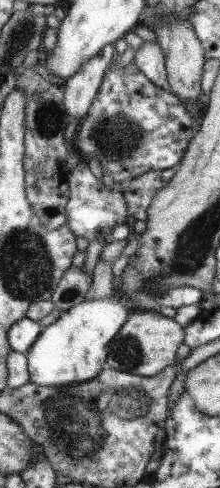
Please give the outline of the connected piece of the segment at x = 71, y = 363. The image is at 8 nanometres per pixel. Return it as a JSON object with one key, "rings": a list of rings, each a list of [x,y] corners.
{"rings":[[[113,292],[101,300],[85,300],[45,327],[34,346],[27,353],[30,383],[50,387],[64,387],[96,378],[107,366],[110,342],[127,322],[132,309],[123,298]]]}

